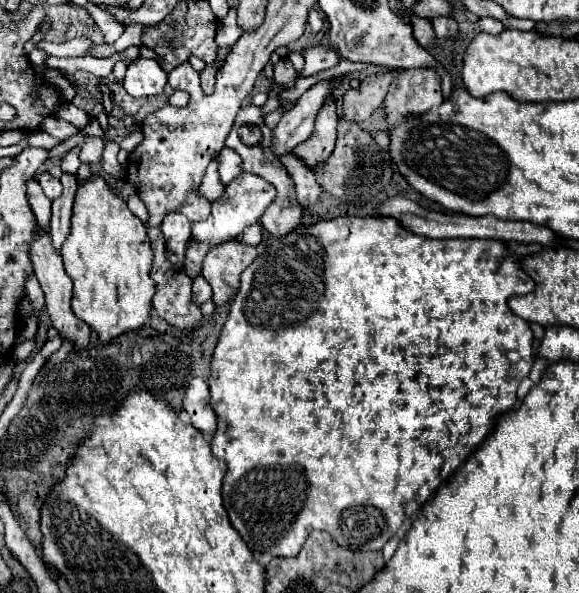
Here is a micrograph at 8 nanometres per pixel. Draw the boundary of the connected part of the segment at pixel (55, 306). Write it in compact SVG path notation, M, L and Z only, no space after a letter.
M39 230L39 240L35 240L35 244L31 244L31 262L35 268L35 276L45 292L45 306L47 312L51 316L51 324L53 328L57 328L59 336L63 336L65 340L73 342L73 350L85 350L89 344L89 336L91 336L91 328L83 322L77 320L77 316L71 310L71 298L73 298L73 282L67 276L67 272L63 270L63 262L61 256L55 252L55 248L51 246L51 238L47 232Z

